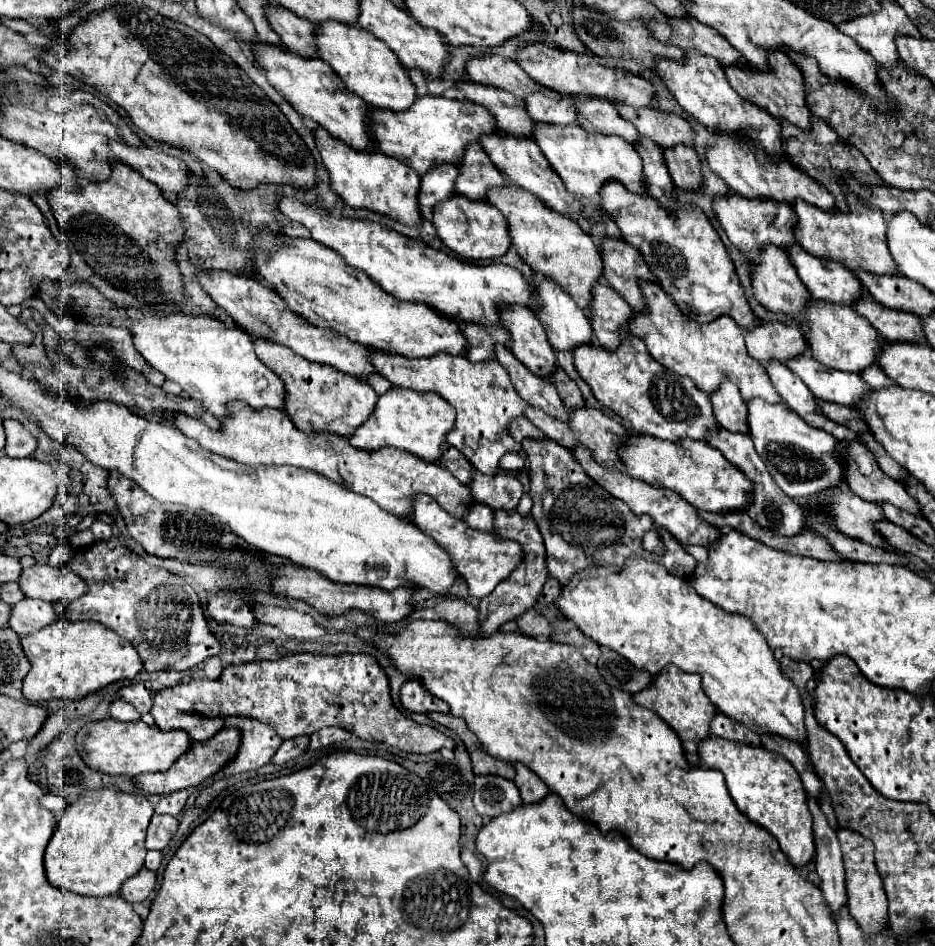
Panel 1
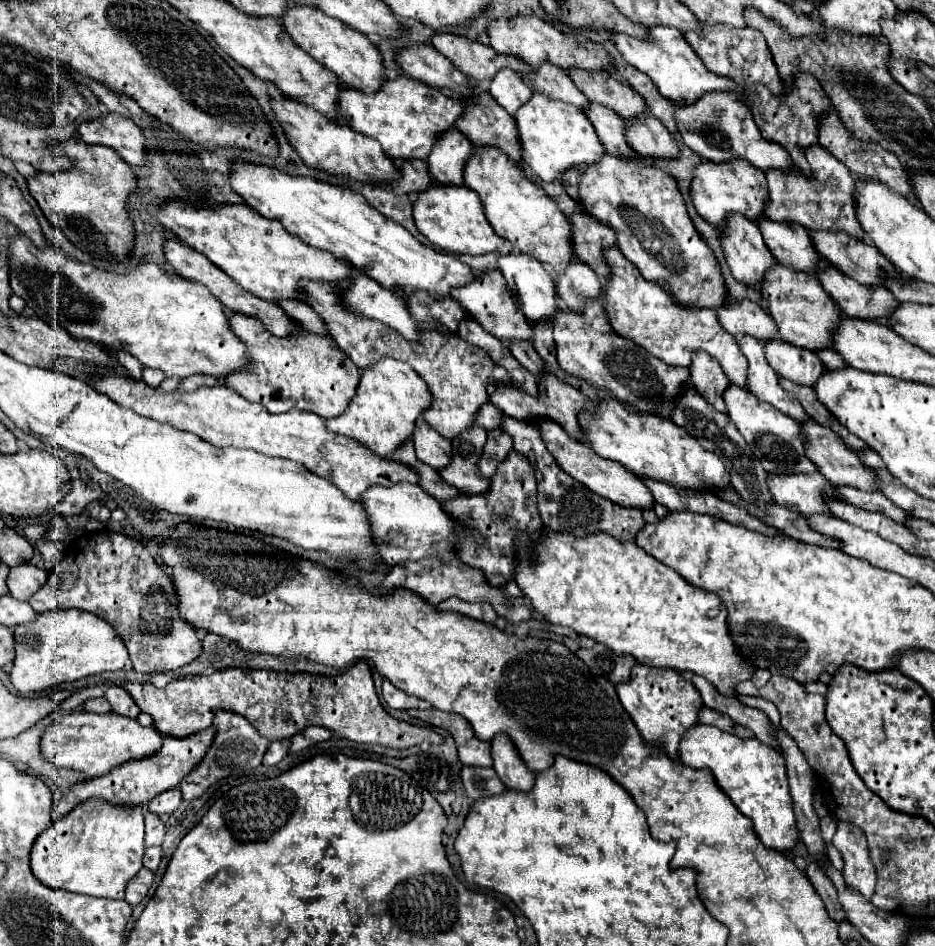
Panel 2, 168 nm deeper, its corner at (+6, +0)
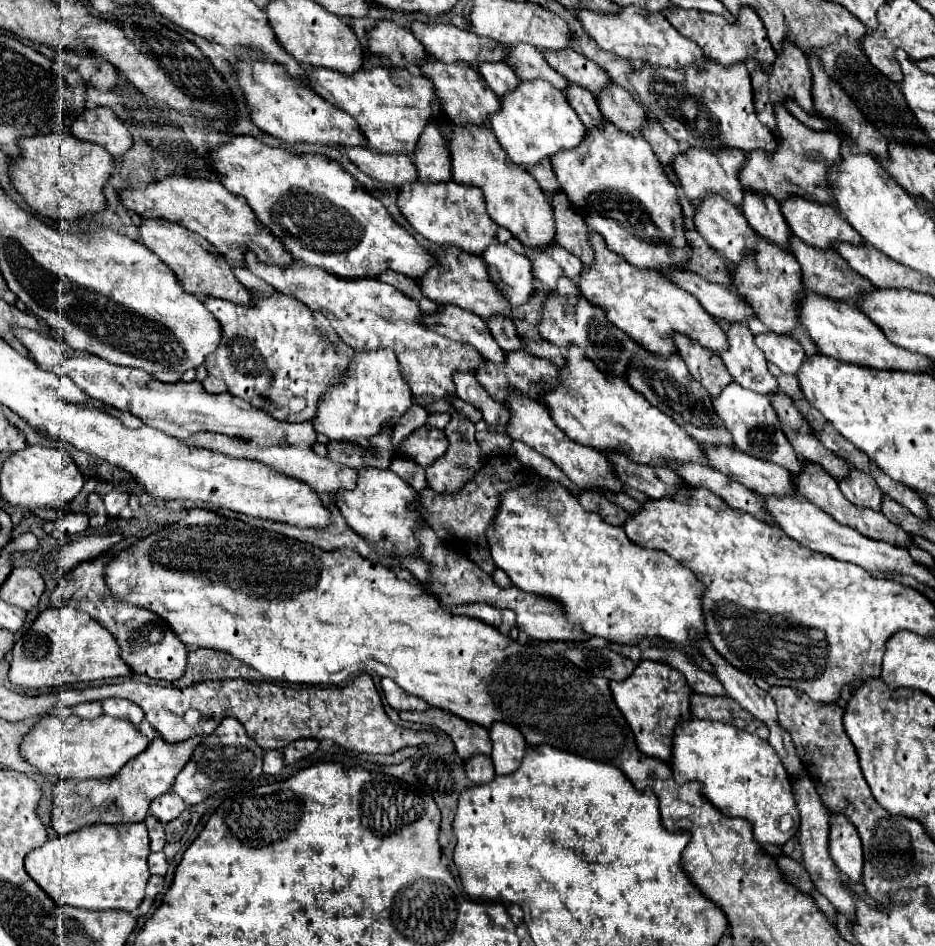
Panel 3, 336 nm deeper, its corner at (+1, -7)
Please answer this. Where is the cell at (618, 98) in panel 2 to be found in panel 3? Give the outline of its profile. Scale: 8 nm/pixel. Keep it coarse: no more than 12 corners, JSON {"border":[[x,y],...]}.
{"border":[[542,49],[568,83],[598,93],[610,77],[574,49]]}

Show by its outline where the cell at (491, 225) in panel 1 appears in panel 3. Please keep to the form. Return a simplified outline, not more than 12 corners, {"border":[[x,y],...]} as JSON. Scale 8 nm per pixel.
{"border":[[412,181],[406,221],[436,245],[482,253],[512,235],[474,185]]}

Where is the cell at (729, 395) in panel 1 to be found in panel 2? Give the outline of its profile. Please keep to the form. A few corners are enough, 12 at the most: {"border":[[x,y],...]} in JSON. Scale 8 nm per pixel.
{"border":[[693,354],[689,368],[697,392],[719,412],[731,386],[717,360]]}

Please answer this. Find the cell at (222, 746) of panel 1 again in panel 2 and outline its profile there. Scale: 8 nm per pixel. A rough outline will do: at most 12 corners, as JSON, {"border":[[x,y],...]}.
{"border":[[215,728],[165,736],[149,762],[119,766],[65,794],[53,820],[93,796],[147,804],[205,758]]}

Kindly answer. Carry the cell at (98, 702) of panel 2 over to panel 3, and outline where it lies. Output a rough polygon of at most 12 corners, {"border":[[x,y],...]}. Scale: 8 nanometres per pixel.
{"border":[[80,703],[72,713],[82,719],[102,715],[100,703]]}

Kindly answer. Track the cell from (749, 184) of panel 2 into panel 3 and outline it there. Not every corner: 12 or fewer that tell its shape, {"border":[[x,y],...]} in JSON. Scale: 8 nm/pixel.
{"border":[[688,147],[672,161],[684,195],[742,203],[740,149]]}

